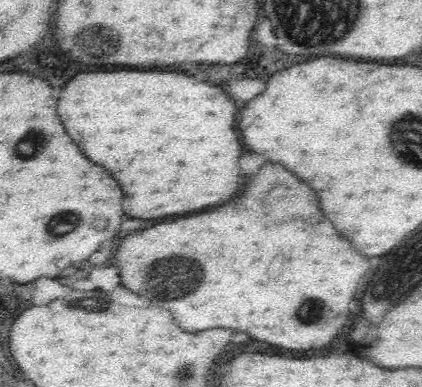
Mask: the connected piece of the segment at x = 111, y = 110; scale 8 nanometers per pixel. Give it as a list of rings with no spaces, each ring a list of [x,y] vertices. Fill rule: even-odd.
[[[80,72],[72,80],[68,80],[68,86],[62,90],[62,94],[58,98],[58,116],[60,116],[66,132],[70,134],[72,142],[80,148],[80,152],[92,164],[106,168],[118,180],[126,198],[134,198],[134,208],[130,208],[130,212],[126,212],[126,216],[138,216],[144,220],[152,220],[152,218],[160,218],[160,216],[194,212],[194,210],[202,210],[202,208],[216,206],[216,204],[230,200],[236,194],[236,190],[240,188],[240,184],[236,184],[236,182],[240,182],[238,160],[240,160],[242,144],[238,138],[238,130],[236,130],[236,106],[220,86],[216,88],[216,86],[210,86],[204,82],[196,84],[190,76],[184,76],[180,72]]]

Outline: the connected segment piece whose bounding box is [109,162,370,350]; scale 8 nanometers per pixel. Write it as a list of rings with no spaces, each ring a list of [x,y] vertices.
[[[270,162],[264,164],[260,168],[260,172],[250,176],[250,180],[246,180],[246,188],[242,188],[242,196],[238,196],[238,200],[234,200],[234,204],[222,204],[222,206],[216,206],[202,214],[192,214],[188,218],[162,222],[152,228],[130,234],[120,242],[120,248],[114,256],[114,260],[109,260],[109,263],[119,268],[122,286],[152,300],[154,304],[158,304],[162,308],[168,308],[174,314],[176,324],[184,332],[200,332],[200,330],[208,330],[208,328],[234,328],[240,332],[248,332],[256,340],[262,340],[262,342],[268,342],[272,346],[286,348],[286,350],[298,350],[298,348],[308,350],[312,346],[322,346],[322,344],[330,342],[334,338],[334,334],[340,332],[340,328],[348,322],[350,300],[358,288],[360,278],[368,272],[368,266],[370,266],[368,258],[360,256],[356,252],[356,248],[350,244],[350,240],[344,238],[340,232],[336,232],[336,228],[322,216],[314,190],[310,186],[306,186],[300,178],[296,178],[294,174],[284,170],[282,166],[270,164]]]

